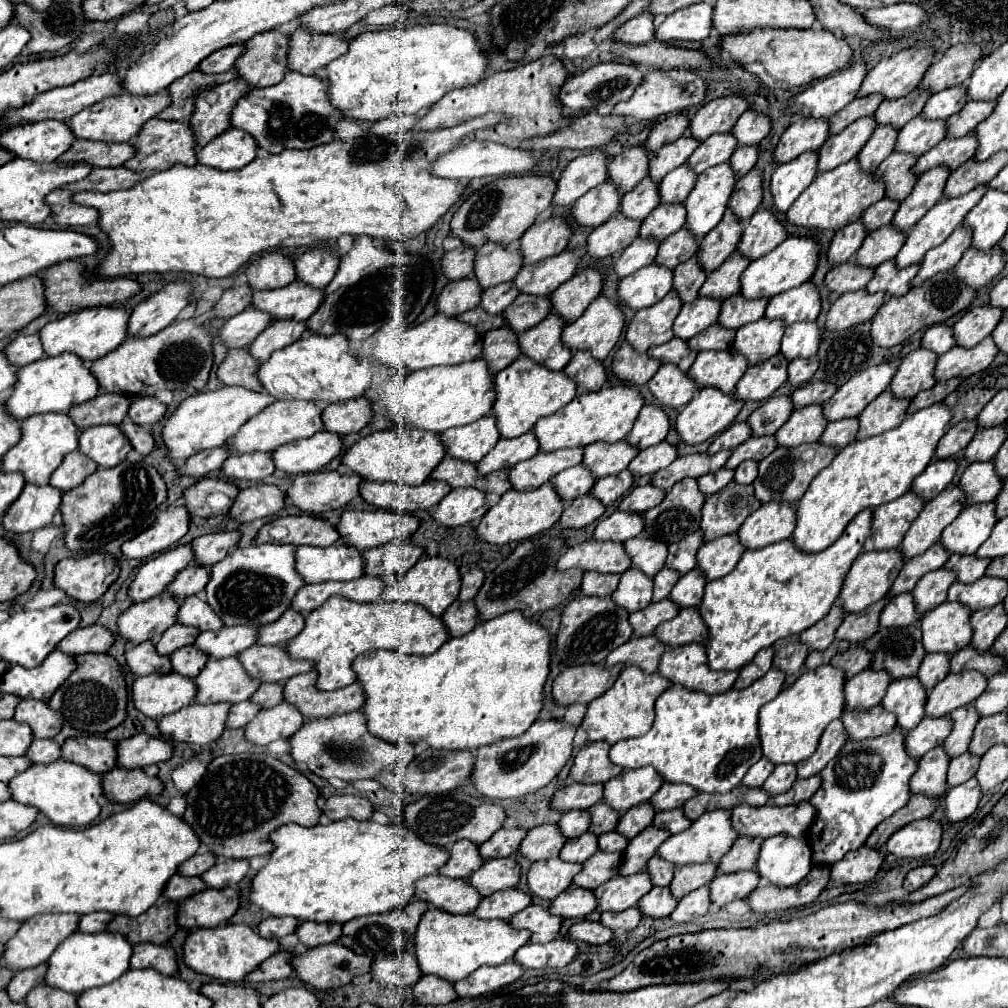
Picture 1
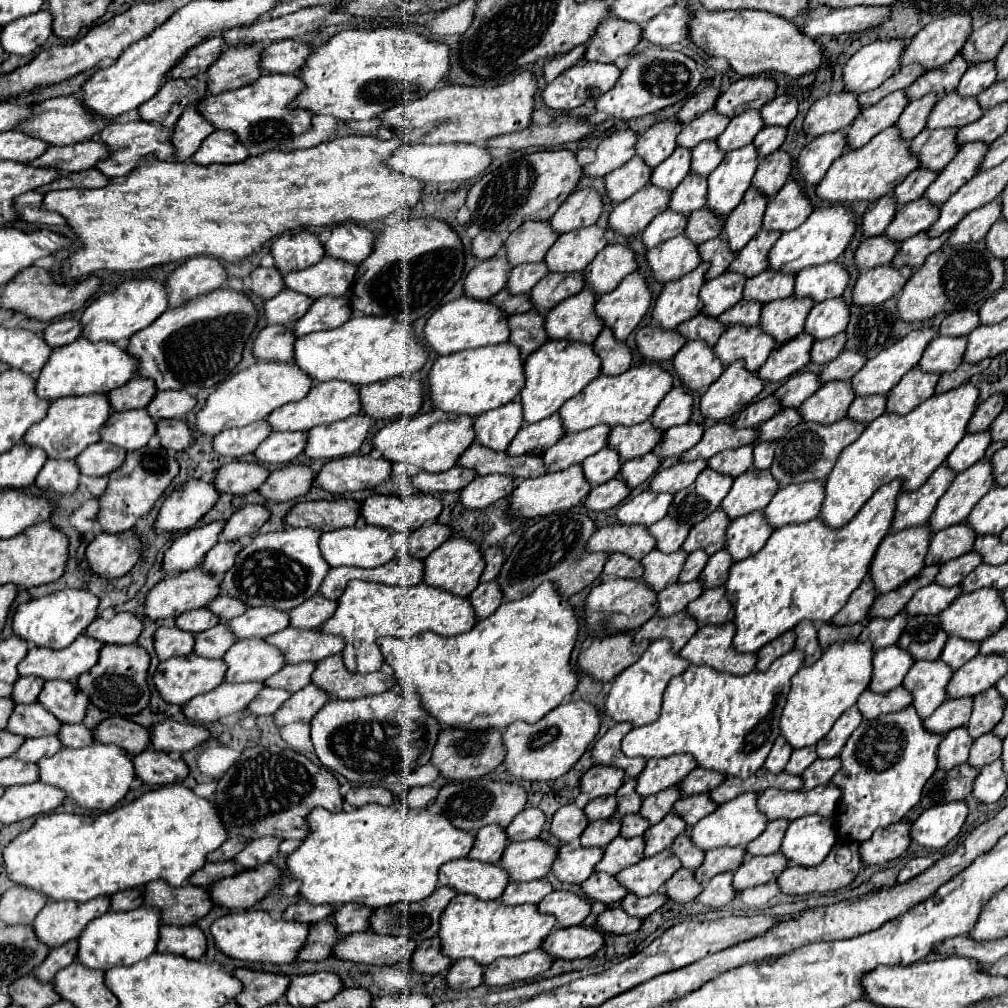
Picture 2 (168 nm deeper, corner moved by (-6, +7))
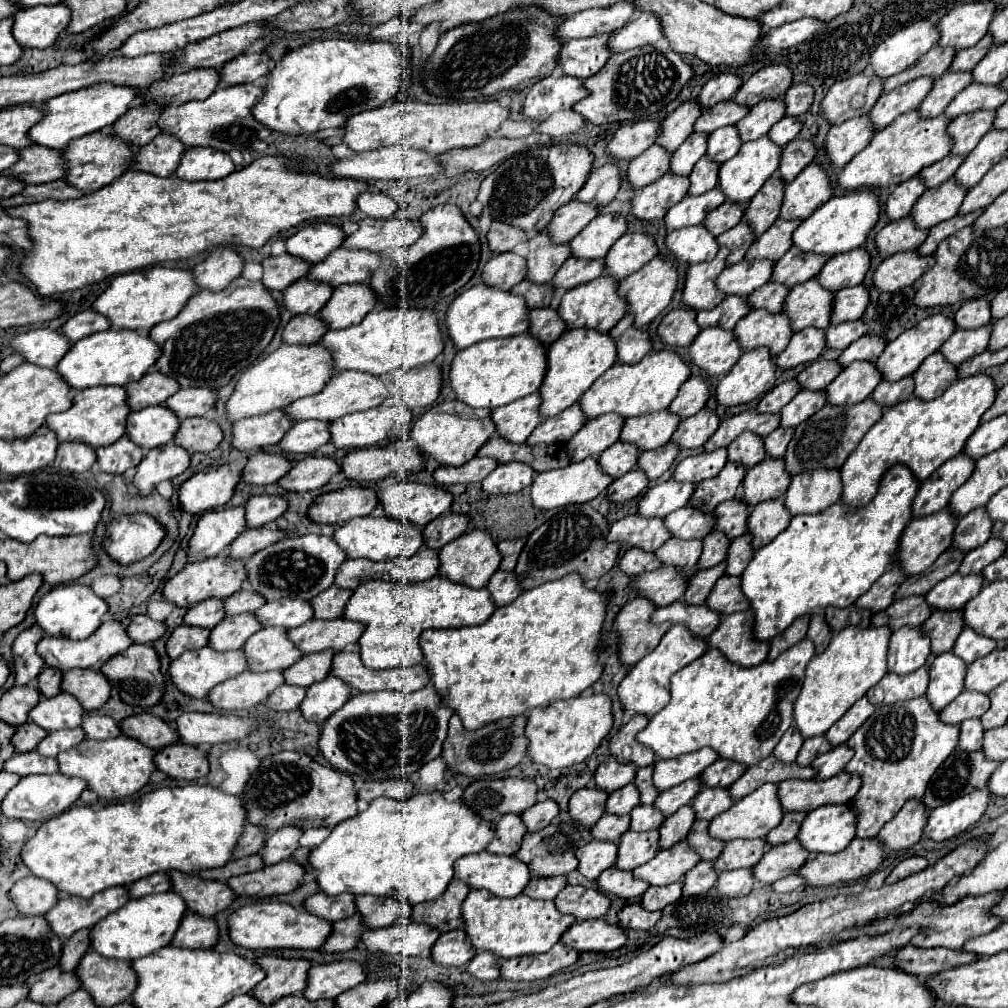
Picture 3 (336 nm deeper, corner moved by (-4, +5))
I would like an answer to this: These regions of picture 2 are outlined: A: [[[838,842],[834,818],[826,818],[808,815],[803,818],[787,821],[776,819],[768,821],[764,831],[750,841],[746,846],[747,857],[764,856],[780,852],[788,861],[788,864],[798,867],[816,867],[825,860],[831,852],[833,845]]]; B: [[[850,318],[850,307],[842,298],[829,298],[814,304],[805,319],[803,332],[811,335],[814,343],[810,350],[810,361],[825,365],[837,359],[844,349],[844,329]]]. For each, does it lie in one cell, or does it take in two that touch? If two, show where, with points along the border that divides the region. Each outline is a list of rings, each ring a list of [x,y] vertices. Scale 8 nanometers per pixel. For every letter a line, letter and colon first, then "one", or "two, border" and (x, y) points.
A: two, border (790, 821), (784, 830), (778, 848), (779, 851)
B: two, border (843, 332), (841, 331), (832, 336), (814, 341)

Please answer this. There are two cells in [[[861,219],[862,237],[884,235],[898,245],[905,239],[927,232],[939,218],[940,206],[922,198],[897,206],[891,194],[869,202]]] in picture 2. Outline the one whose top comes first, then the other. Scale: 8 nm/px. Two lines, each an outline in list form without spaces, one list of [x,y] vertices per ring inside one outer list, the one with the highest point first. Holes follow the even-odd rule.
[[[891,194],[880,197],[876,201],[869,202],[868,206],[860,223],[863,238],[882,235],[885,228],[893,220],[896,209],[898,209]]]
[[[922,198],[911,200],[906,205],[898,206],[893,220],[883,232],[884,237],[898,245],[905,239],[917,235],[917,233],[927,232],[939,218],[940,206],[928,204]]]

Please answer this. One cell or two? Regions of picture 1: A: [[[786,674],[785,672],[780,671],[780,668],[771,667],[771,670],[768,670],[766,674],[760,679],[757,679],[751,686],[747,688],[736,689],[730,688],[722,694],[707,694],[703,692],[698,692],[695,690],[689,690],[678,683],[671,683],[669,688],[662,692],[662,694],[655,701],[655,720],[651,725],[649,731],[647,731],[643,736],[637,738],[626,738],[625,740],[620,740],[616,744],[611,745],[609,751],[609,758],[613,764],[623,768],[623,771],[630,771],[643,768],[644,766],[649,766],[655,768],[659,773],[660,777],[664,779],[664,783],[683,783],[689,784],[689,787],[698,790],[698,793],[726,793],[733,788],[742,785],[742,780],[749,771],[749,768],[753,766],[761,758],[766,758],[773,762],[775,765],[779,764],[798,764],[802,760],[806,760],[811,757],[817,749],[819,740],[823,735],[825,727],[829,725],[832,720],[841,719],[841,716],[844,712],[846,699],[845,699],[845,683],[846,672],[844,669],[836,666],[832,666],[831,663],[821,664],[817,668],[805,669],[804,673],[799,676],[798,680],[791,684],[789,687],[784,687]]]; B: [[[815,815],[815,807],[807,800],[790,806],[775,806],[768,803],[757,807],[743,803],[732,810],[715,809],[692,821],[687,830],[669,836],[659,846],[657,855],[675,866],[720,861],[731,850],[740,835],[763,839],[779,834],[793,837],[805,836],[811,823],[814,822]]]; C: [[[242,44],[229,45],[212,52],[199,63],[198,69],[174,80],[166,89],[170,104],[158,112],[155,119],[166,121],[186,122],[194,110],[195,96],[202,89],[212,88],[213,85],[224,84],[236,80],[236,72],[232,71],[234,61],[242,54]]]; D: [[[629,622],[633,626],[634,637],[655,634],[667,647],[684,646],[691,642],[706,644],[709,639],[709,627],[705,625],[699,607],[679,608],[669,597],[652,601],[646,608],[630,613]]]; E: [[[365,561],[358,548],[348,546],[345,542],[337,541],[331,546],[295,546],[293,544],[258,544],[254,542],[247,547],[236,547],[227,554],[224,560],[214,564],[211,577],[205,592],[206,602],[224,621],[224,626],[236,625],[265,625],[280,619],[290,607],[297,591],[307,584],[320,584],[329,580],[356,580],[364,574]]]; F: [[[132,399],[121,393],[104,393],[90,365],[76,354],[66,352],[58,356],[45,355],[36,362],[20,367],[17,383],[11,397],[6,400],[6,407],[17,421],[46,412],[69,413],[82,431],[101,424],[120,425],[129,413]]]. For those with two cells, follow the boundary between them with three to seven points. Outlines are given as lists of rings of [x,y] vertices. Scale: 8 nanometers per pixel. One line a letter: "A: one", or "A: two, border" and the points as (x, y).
A: two, border (783, 686), (776, 696), (765, 703), (758, 711), (758, 733), (764, 756)
B: two, border (732, 810), (731, 825), (740, 834)
C: two, border (198, 70), (213, 74), (231, 71)
D: two, border (680, 608), (671, 619), (663, 621), (654, 630), (654, 633)
E: two, border (298, 546), (295, 550), (295, 566), (305, 582)
F: two, border (101, 390), (93, 399), (88, 399), (85, 402), (74, 405), (68, 412)

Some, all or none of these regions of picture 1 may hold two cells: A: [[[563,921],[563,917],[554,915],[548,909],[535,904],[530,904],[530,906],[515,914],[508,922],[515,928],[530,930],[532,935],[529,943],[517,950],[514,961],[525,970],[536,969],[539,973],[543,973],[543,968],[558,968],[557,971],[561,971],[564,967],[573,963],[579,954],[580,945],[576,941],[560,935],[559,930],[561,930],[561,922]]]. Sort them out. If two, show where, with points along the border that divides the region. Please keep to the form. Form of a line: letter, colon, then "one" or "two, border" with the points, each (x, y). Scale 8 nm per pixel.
A: two, border (560, 936), (545, 942), (529, 941)

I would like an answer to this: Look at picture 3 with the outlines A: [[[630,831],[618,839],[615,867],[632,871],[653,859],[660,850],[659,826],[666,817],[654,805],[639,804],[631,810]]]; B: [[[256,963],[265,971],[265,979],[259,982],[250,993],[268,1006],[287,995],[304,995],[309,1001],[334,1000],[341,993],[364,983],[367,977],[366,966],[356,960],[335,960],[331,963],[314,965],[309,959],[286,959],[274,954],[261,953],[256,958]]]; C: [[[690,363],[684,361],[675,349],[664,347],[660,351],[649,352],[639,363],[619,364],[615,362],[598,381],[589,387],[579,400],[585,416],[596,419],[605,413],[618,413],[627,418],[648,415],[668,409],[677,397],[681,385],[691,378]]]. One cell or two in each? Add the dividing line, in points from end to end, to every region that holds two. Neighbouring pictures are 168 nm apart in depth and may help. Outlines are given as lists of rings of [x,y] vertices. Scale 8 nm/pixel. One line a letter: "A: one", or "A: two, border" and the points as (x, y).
A: two, border (657, 830), (653, 828), (646, 831), (630, 831)
B: two, border (313, 964), (308, 970), (307, 984), (302, 994)
C: one

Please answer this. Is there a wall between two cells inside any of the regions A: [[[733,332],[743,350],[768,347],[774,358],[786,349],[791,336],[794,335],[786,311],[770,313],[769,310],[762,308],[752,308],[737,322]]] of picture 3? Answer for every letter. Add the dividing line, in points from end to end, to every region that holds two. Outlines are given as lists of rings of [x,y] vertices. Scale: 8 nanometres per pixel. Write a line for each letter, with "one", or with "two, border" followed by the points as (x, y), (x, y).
A: one

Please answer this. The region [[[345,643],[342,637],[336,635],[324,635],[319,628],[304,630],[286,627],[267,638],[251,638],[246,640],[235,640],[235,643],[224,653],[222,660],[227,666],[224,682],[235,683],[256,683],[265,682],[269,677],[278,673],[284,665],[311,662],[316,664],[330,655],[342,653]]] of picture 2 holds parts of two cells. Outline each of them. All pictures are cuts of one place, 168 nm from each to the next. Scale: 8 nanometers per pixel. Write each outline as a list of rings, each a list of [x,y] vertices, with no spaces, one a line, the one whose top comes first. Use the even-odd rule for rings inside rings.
[[[286,627],[267,636],[265,641],[281,650],[286,665],[303,662],[316,664],[330,655],[342,653],[345,645],[342,637],[324,635],[319,628],[304,630]]]
[[[265,638],[235,640],[235,643],[224,653],[222,660],[227,666],[224,682],[229,684],[265,682],[286,665],[281,650],[268,645]]]

